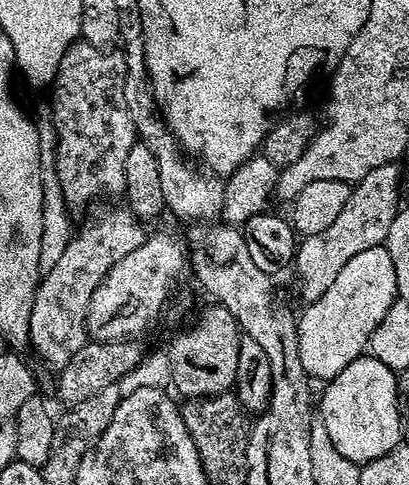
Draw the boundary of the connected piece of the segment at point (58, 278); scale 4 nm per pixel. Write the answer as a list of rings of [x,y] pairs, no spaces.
[[[122,207],[107,208],[100,216],[93,217],[80,232],[78,229],[77,234],[72,235],[69,246],[65,246],[65,254],[61,254],[61,259],[53,265],[53,270],[42,273],[40,282],[35,288],[33,310],[29,314],[30,347],[33,352],[35,348],[36,354],[52,370],[65,367],[69,358],[73,358],[73,354],[77,354],[77,350],[81,350],[81,346],[88,343],[87,307],[89,298],[93,298],[93,290],[97,290],[97,286],[114,264],[121,262],[121,258],[125,258],[125,254],[137,250],[137,246],[141,246],[141,242],[145,239],[144,225],[140,223],[130,207]]]

